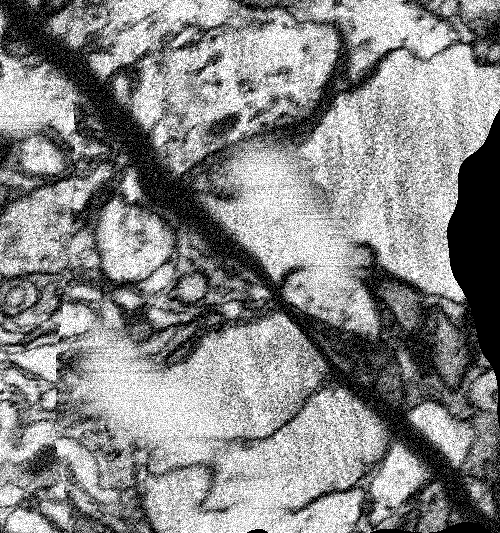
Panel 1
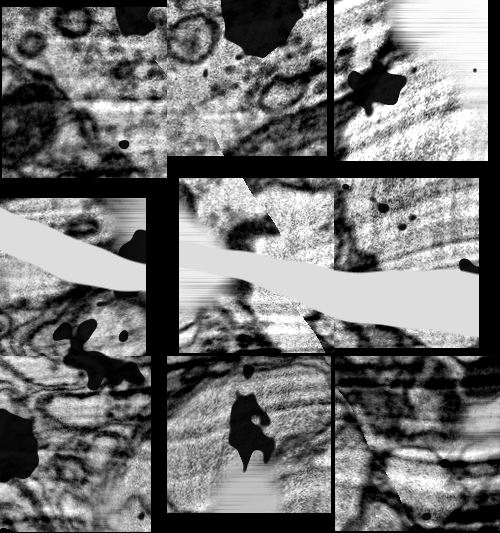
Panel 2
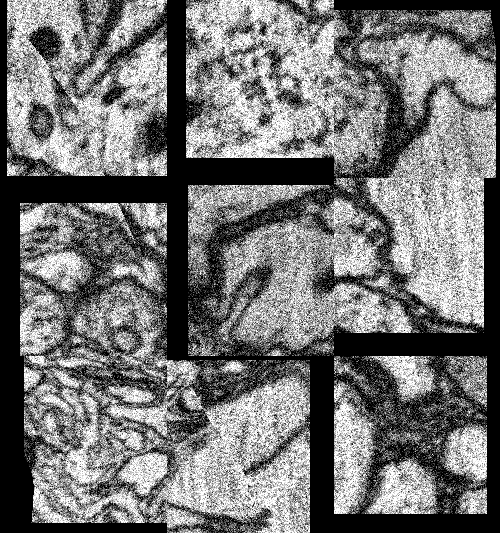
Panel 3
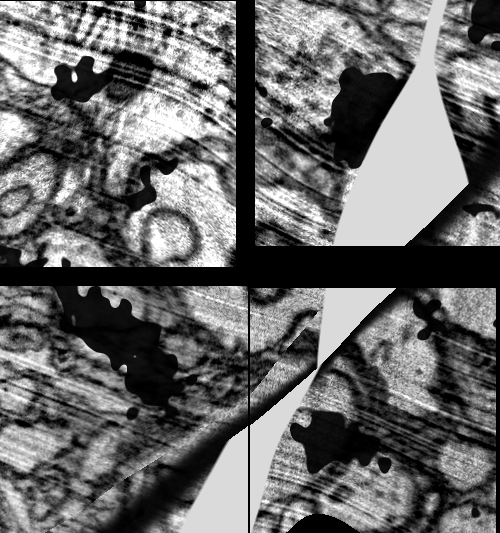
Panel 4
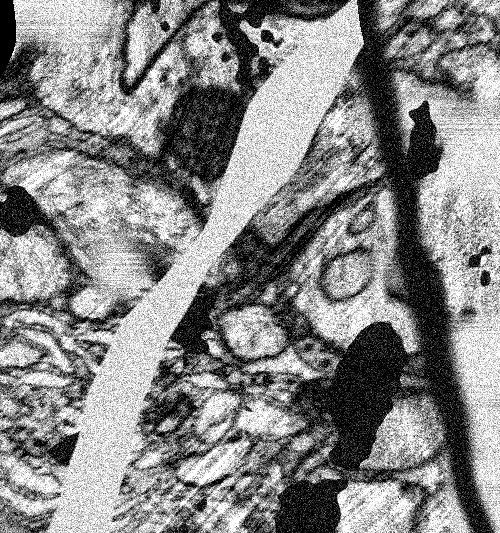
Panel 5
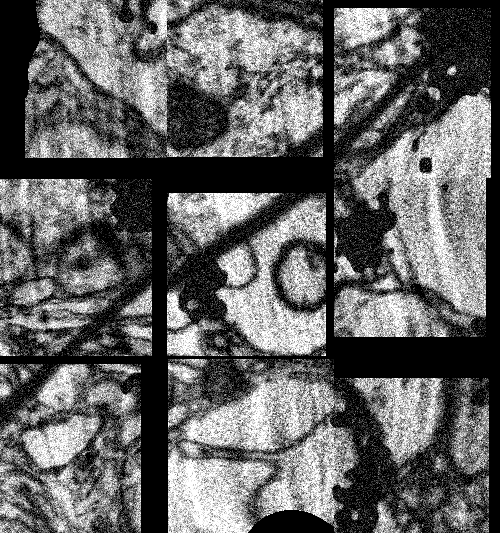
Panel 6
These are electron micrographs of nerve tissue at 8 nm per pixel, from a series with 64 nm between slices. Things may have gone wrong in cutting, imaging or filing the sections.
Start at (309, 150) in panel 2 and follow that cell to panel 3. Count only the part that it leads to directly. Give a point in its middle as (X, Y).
(347, 182)

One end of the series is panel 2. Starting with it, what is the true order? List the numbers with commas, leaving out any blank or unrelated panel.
2, 1, 3, 4, 6, 5

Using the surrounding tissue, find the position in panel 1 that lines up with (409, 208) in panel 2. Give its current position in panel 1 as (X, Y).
(407, 202)

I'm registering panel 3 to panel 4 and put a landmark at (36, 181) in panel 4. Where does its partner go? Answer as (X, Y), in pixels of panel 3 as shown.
(137, 323)

